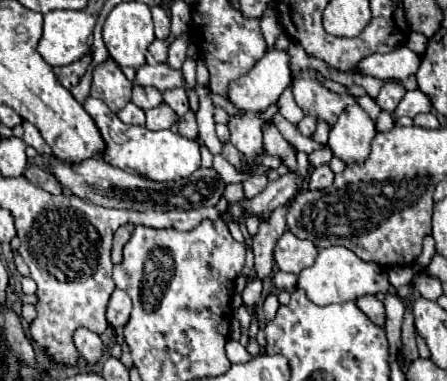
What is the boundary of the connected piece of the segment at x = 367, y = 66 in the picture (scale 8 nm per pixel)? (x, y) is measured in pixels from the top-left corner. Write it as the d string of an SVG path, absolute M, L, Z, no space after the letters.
M399 46L399 48L393 48L391 52L371 54L359 60L357 72L363 76L379 78L379 80L395 78L395 80L405 82L407 76L419 70L419 64L421 64L421 58L415 52L407 50L407 46Z

